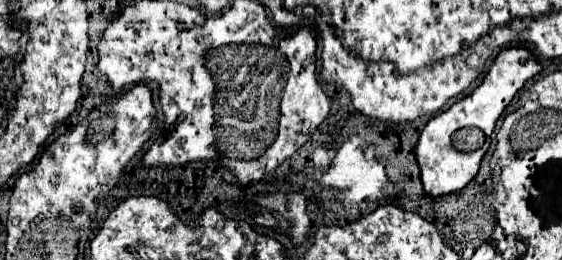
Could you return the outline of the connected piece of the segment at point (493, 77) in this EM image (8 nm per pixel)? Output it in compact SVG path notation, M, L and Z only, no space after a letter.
M506 48L496 56L496 60L494 60L490 72L486 74L484 82L472 94L468 94L466 98L454 102L448 110L440 112L438 116L434 116L424 126L414 152L416 152L416 160L420 164L420 176L422 176L424 192L428 196L444 196L444 194L452 194L452 192L462 190L476 176L476 172L480 168L480 160L486 154L488 142L480 150L464 154L464 152L458 152L458 150L452 148L450 136L460 128L476 126L486 134L486 138L490 138L490 134L492 134L492 130L496 126L496 120L500 118L504 108L512 102L516 92L532 76L536 76L540 70L542 70L542 66L534 60L534 56L526 48Z

